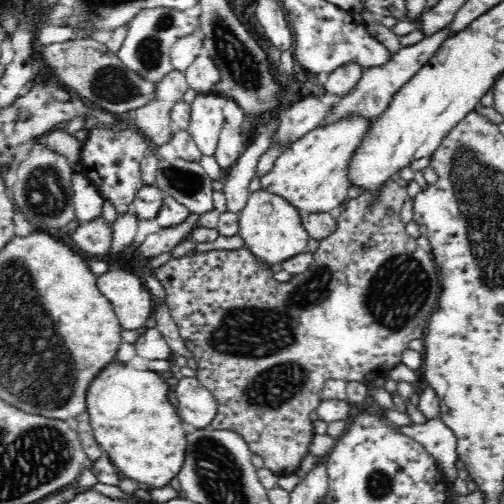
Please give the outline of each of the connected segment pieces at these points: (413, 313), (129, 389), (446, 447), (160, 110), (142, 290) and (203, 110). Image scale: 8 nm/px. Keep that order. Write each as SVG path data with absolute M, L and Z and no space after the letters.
M386 180L382 188L374 192L363 192L355 198L345 199L343 210L337 216L337 228L332 234L320 240L320 248L314 252L312 266L304 272L293 275L287 282L280 282L274 278L277 268L259 260L248 248L240 250L212 250L211 252L192 252L181 258L172 257L171 260L154 267L151 272L166 289L170 313L178 325L179 335L184 339L186 347L192 351L199 369L196 377L218 401L218 414L212 420L211 428L230 429L237 432L248 443L249 449L258 456L262 456L264 466L277 475L291 475L295 473L300 462L308 456L312 438L314 438L315 413L320 405L320 394L326 380L358 381L365 384L372 383L402 362L402 352L410 348L412 340L422 339L429 316L435 312L438 297L441 294L440 276L430 253L420 249L415 238L406 230L406 223L402 221L400 212L404 200L408 198L408 190L400 184Z
M114 358L93 376L85 397L89 424L95 439L110 454L112 463L124 476L138 480L146 489L168 484L180 472L186 456L187 434L184 431L184 422L178 415L176 404L170 400L171 385L166 379L161 372L139 370L130 361L123 362Z
M436 418L412 426L396 427L418 441L437 460L447 481L454 483L458 480L458 439L446 422Z
M172 69L155 82L154 100L134 112L135 127L142 135L146 135L153 150L170 142L173 136L171 113L175 103L183 100L187 89L186 75Z
M111 268L97 276L96 284L114 305L114 312L123 330L136 330L146 324L155 310L155 300L146 283L136 274Z
M218 93L198 94L190 103L192 117L187 131L202 154L215 154L221 131L229 128L226 124L223 107L228 98Z

